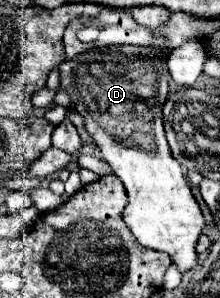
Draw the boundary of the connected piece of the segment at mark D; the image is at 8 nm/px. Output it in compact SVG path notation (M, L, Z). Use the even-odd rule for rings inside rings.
M88 52L86 56L66 60L60 70L60 84L70 94L72 104L76 104L78 108L78 114L82 114L86 132L102 150L102 158L110 164L112 172L126 186L128 204L122 212L126 226L142 246L166 252L172 258L172 264L178 266L180 274L192 270L198 264L196 244L204 230L204 216L196 198L192 196L182 166L170 154L170 146L162 128L162 106L168 98L170 80L166 58L158 60L154 52Z

